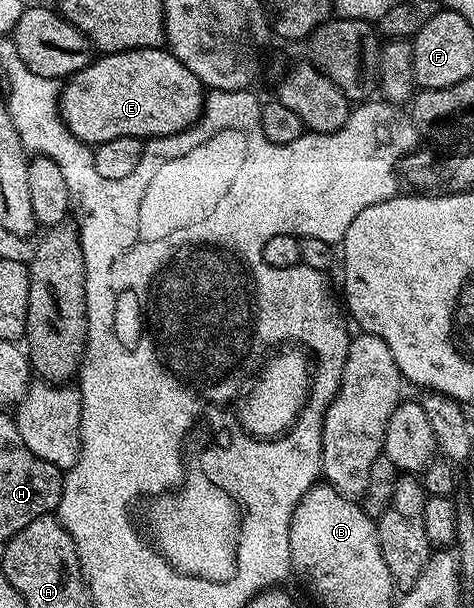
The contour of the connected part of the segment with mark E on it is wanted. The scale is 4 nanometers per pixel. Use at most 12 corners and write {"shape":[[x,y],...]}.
{"shape":[[171,50],[97,57],[63,83],[64,127],[95,148],[200,120]]}

